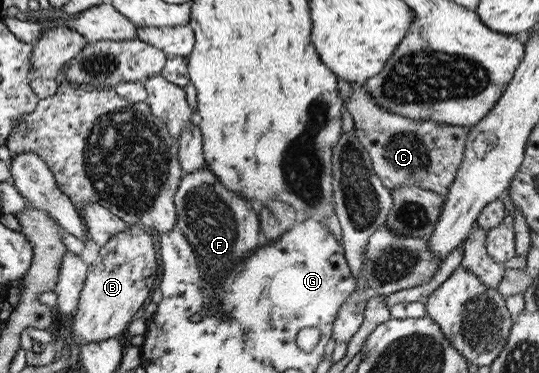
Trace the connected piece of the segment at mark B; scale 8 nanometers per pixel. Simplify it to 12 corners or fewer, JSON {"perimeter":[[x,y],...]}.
{"perimeter":[[126,225],[88,266],[67,322],[83,343],[126,333],[155,282],[154,236]]}

